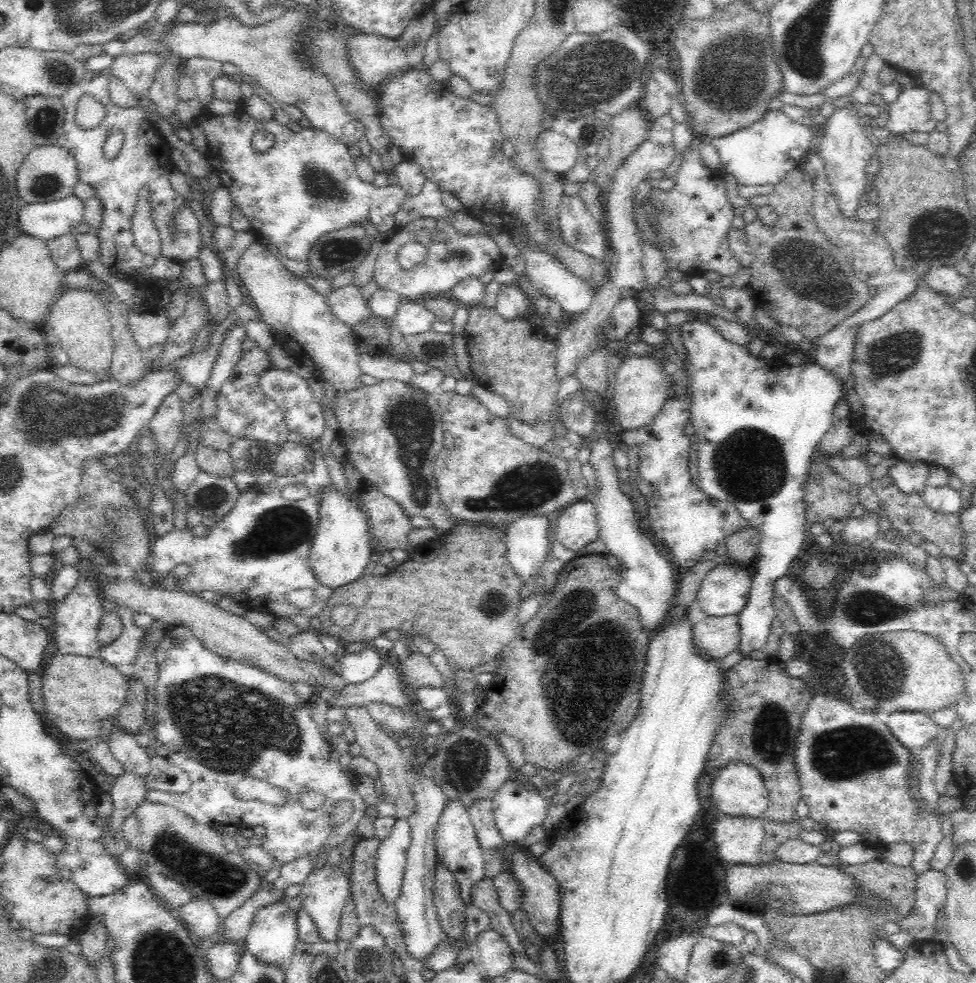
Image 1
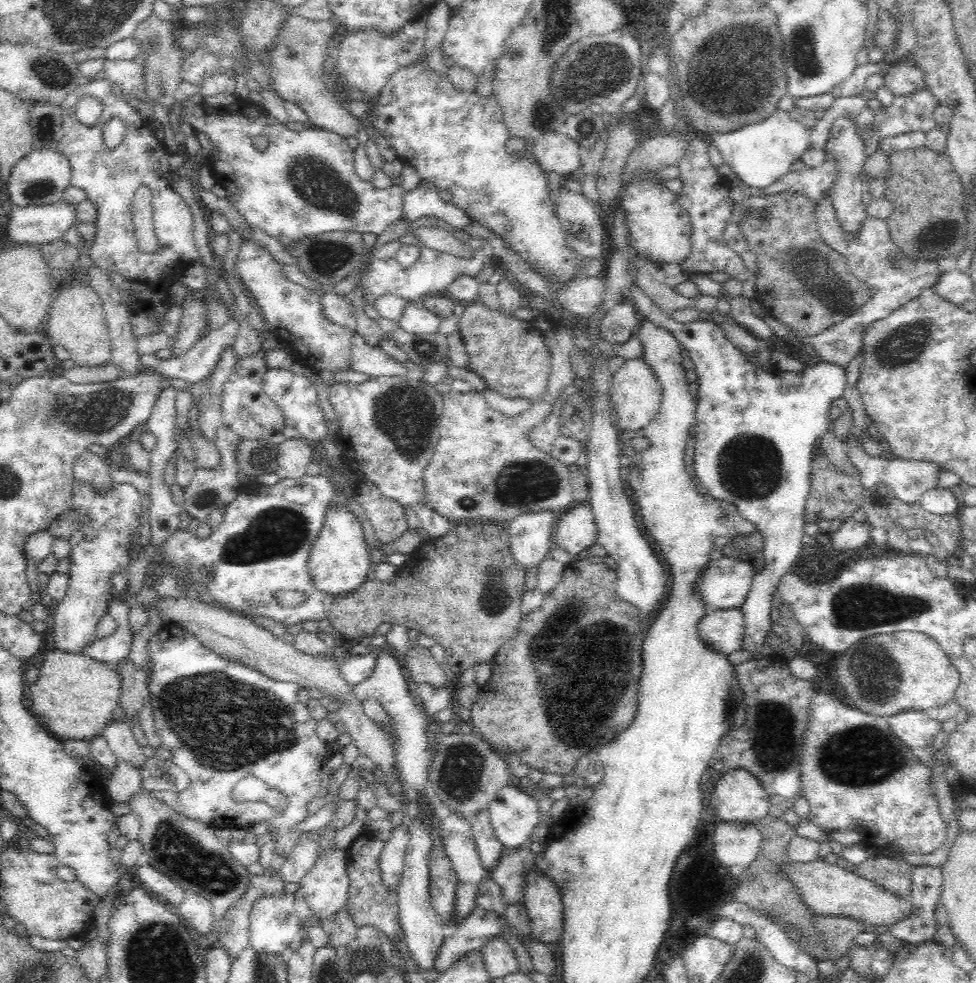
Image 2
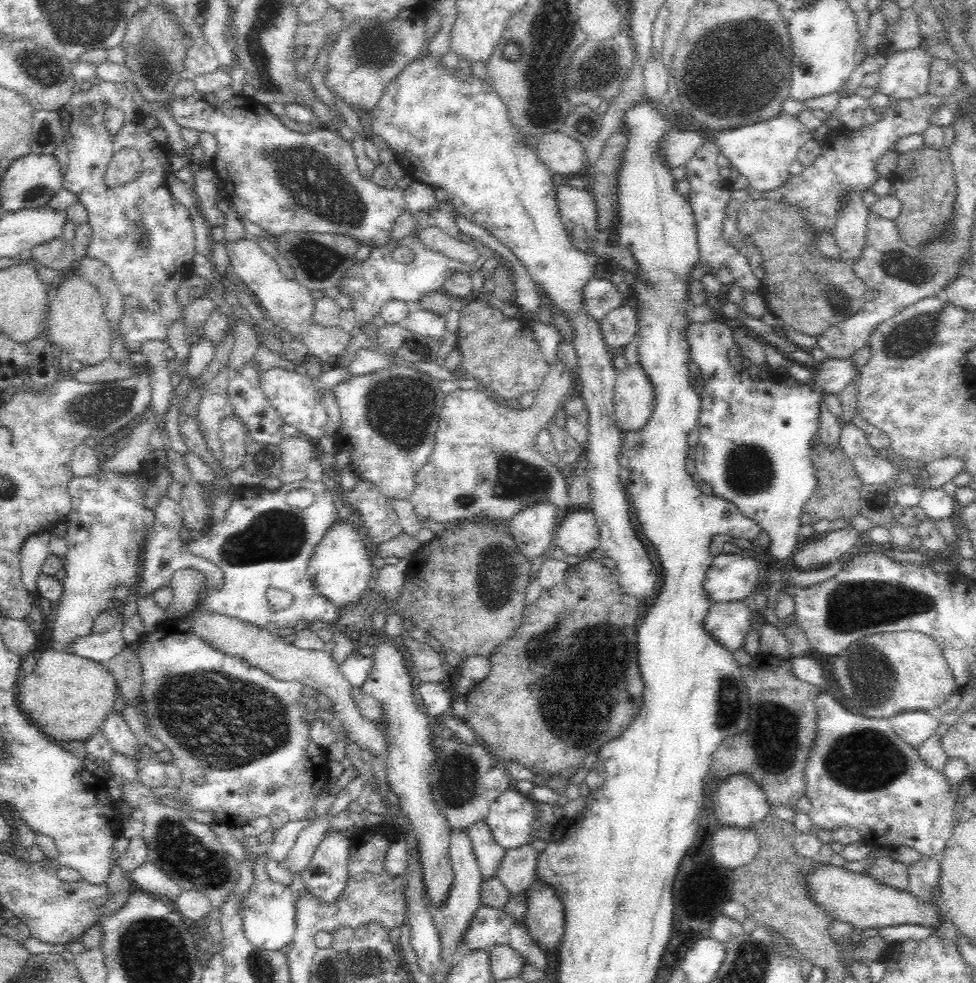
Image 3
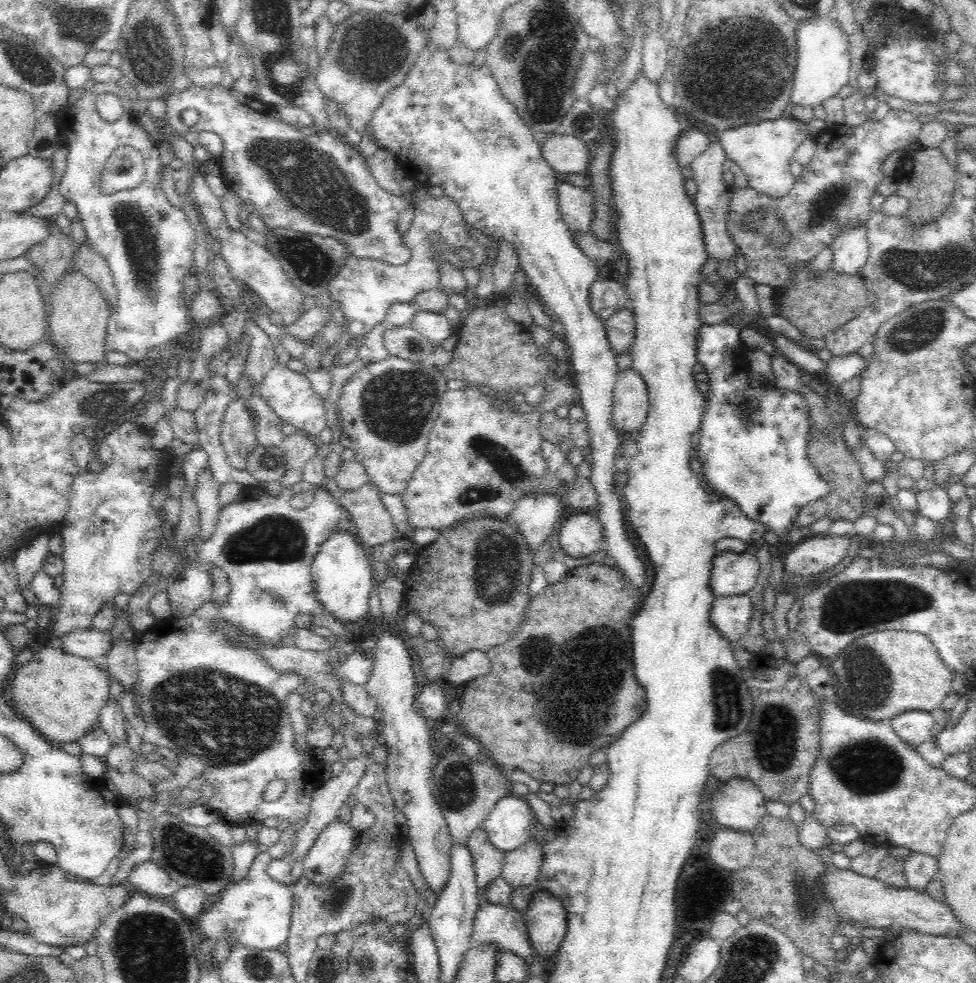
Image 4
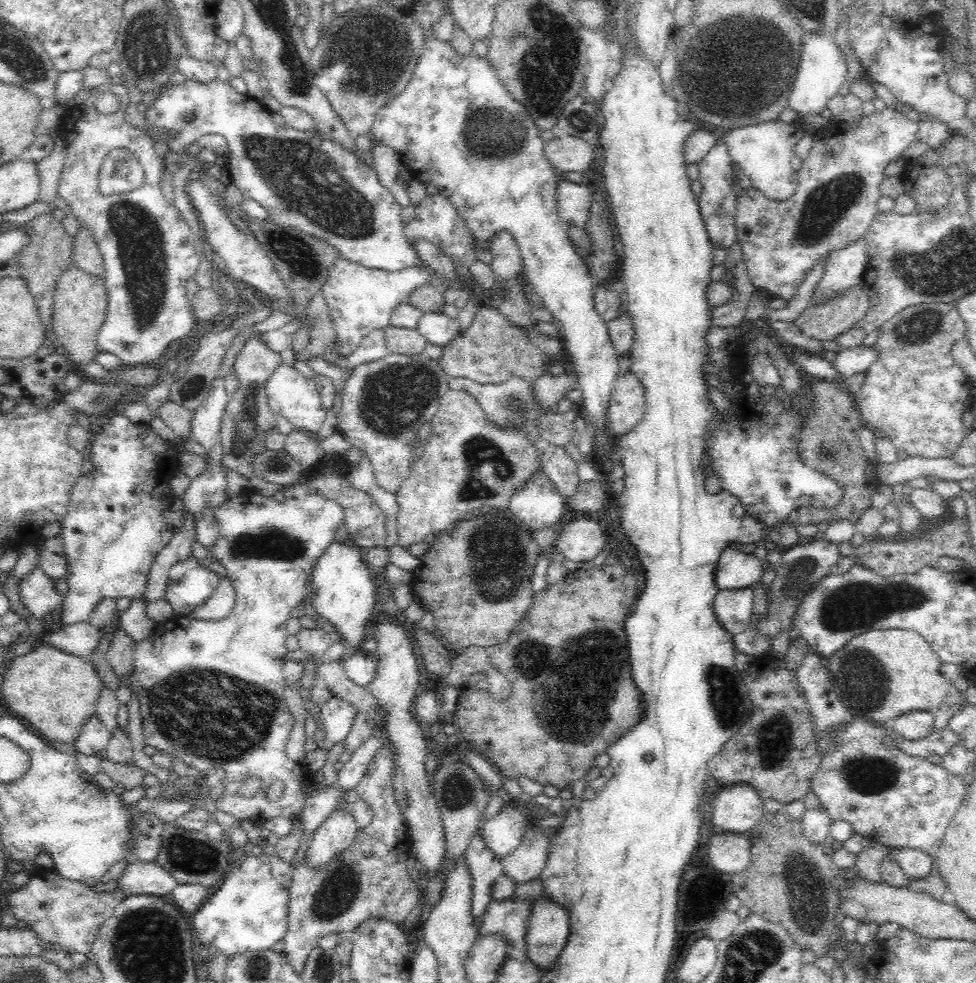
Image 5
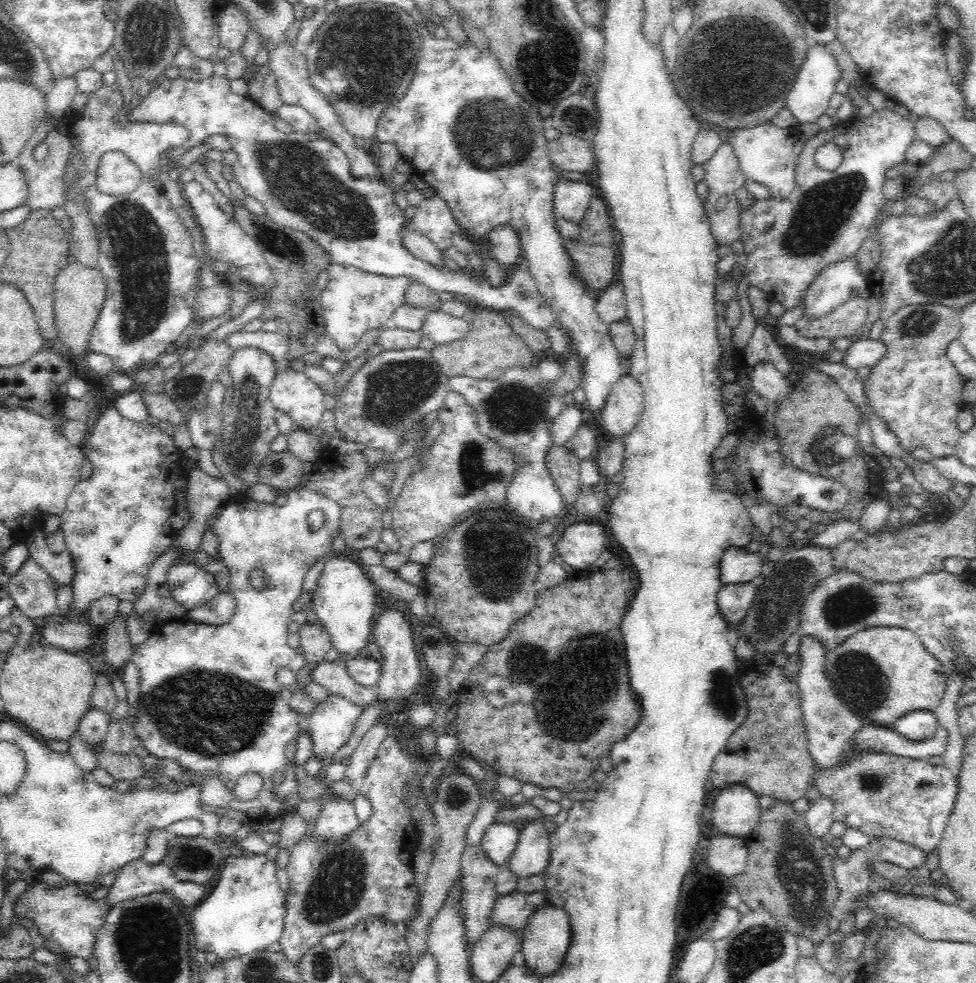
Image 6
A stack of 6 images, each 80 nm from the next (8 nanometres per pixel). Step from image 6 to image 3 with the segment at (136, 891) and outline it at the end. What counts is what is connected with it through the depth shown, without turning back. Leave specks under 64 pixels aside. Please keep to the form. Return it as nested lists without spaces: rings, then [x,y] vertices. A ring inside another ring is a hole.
[[[146,862],[130,872],[135,888],[173,903],[180,896],[181,888],[154,863]]]

